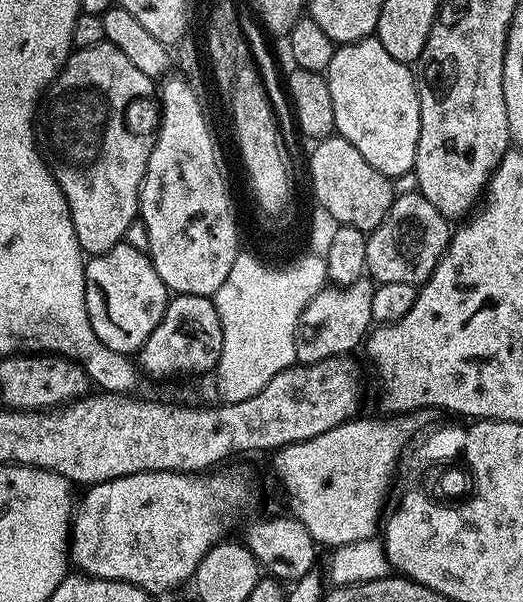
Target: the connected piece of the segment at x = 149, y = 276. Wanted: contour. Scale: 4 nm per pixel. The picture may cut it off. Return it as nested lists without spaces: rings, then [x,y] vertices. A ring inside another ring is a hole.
[[[121,243],[110,247],[110,251],[97,253],[84,266],[84,286],[86,287],[86,311],[90,315],[90,327],[94,327],[94,335],[110,347],[110,351],[139,354],[140,348],[150,339],[154,327],[162,319],[170,300],[170,290],[162,279],[158,279],[158,271],[154,271],[154,263],[148,258],[147,252],[136,245]]]

